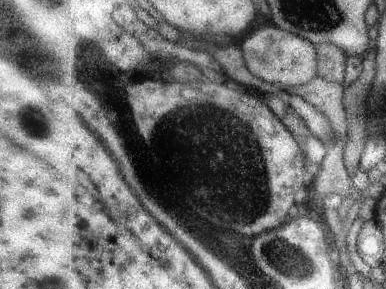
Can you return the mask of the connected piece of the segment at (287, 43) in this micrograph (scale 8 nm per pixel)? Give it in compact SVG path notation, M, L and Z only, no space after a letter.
M260 26L248 38L238 42L249 71L280 90L312 82L318 77L318 46L302 36L274 26Z

